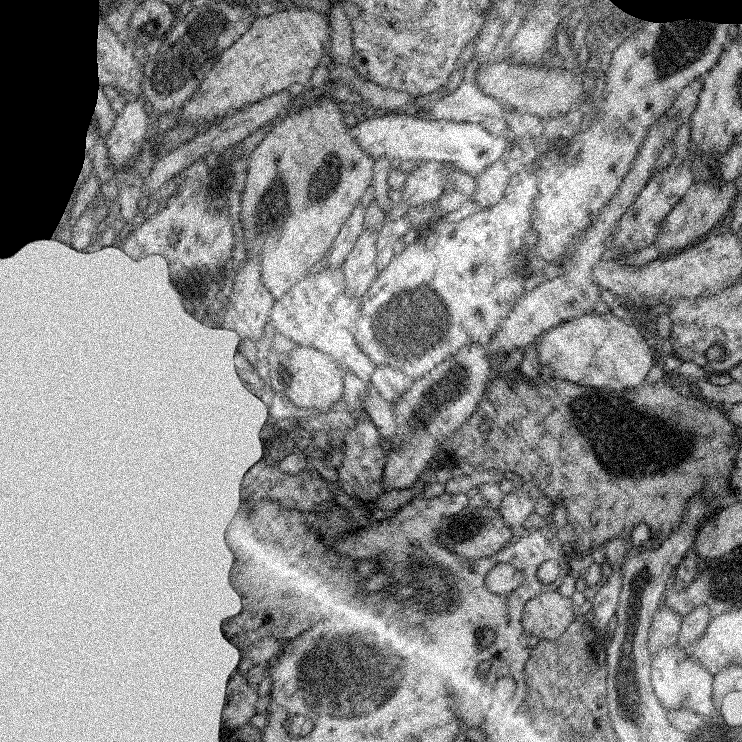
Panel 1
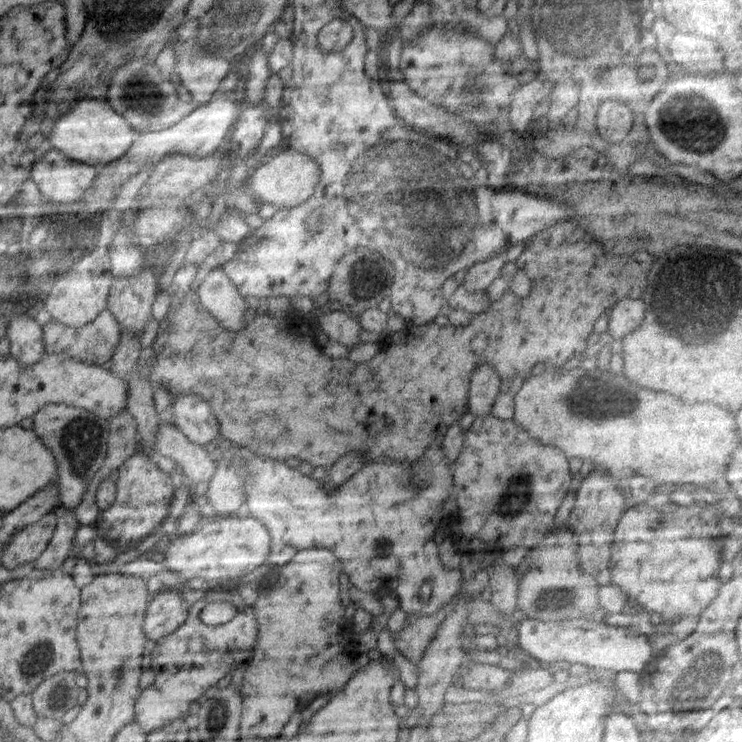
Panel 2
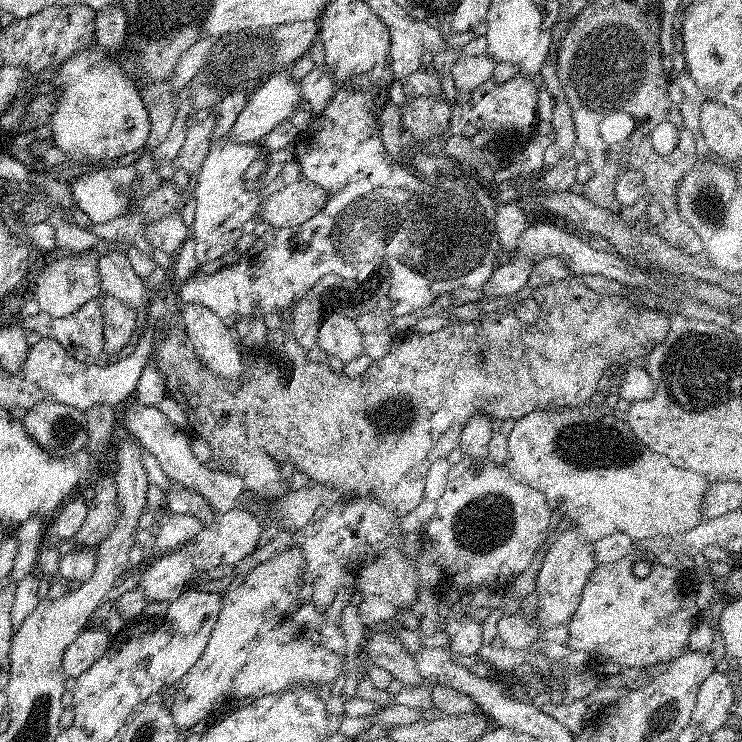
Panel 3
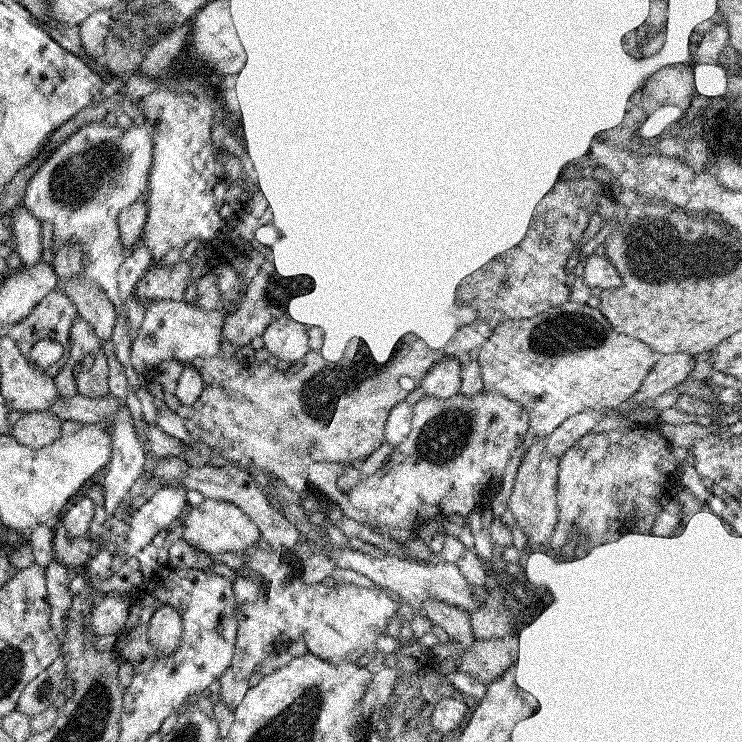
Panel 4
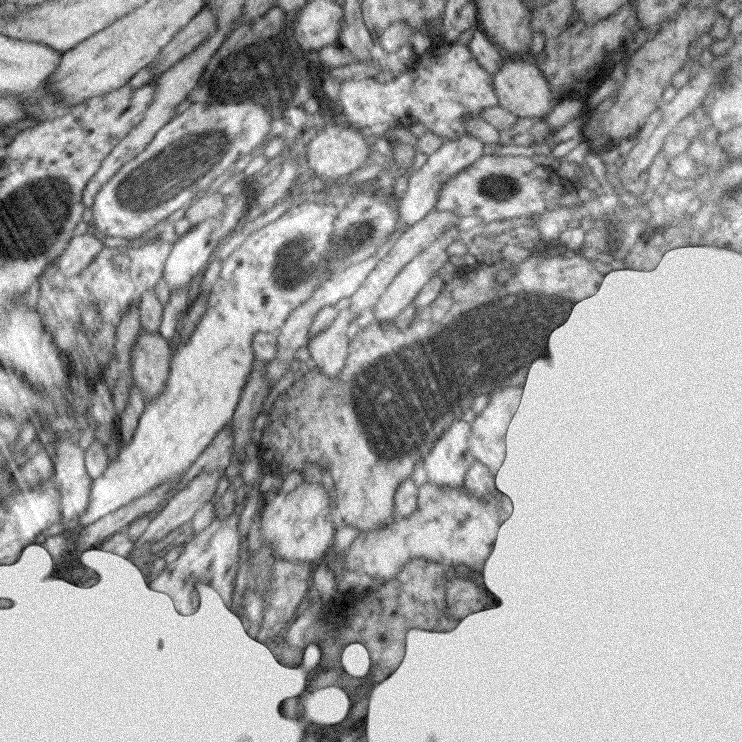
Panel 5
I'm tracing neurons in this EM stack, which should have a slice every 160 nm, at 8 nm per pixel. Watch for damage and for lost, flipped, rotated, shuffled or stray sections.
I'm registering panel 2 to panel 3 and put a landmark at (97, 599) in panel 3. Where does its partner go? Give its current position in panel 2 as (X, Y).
(153, 570)

